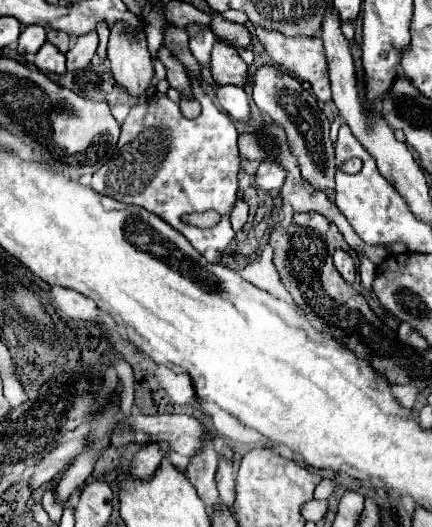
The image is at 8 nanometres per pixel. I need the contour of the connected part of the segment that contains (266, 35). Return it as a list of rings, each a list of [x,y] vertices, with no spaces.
[[[255,26],[255,34],[259,38],[259,42],[265,46],[267,54],[275,60],[275,64],[283,66],[287,72],[295,74],[301,80],[307,80],[313,88],[313,94],[321,100],[327,102],[331,100],[331,88],[329,88],[329,74],[327,74],[327,62],[325,62],[325,52],[321,46],[321,40],[315,36],[295,36],[295,38],[287,38],[285,34],[277,32],[277,30],[267,30],[261,26]]]

